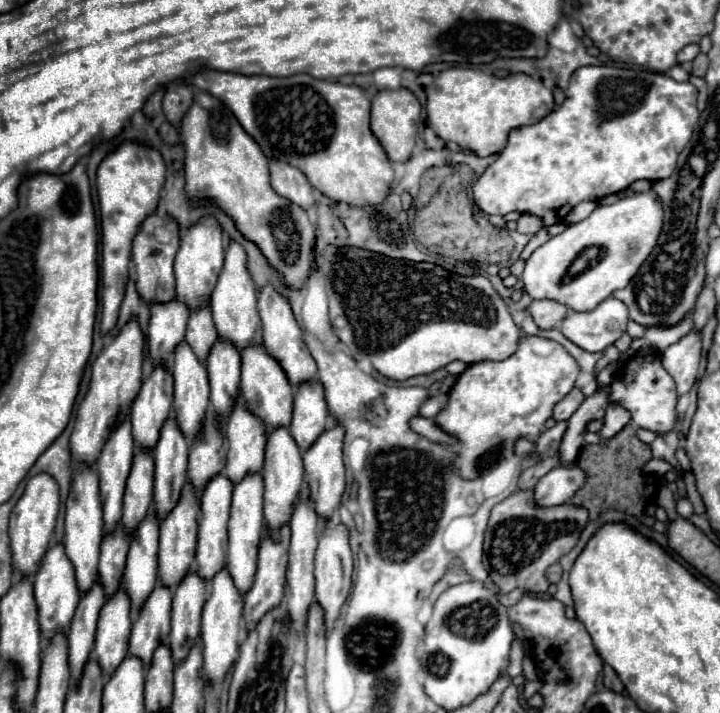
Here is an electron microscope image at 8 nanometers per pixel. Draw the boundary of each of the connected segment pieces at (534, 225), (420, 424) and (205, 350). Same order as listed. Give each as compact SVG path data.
M521 215L517 219L517 231L525 235L535 235L543 227L543 221L535 215Z
M413 417L413 419L409 421L409 427L411 427L415 433L427 437L429 441L439 441L439 443L449 443L449 445L455 445L455 443L457 443L453 437L445 435L445 433L443 433L435 423L433 423L433 419Z
M203 307L201 311L193 311L189 317L185 343L193 349L193 353L197 355L199 361L207 359L215 341L217 341L217 331L215 331L213 319L211 319L211 309Z

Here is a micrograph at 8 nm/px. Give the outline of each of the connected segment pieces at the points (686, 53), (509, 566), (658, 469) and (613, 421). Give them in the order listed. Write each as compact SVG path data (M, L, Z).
M698 44L685 46L677 56L678 63L691 62L700 53Z
M519 489L505 501L497 503L491 511L485 531L483 565L501 593L509 593L517 587L523 587L531 593L545 593L549 587L549 581L545 579L547 567L557 563L577 545L579 535L587 525L589 513L585 507L577 507L573 503L537 507L533 503L533 489Z
M651 459L651 461L647 461L647 463L643 465L641 471L645 471L645 473L653 473L653 475L665 475L667 471L673 471L673 467L671 467L669 463L661 461L661 459Z
M609 403L607 407L607 413L605 413L605 425L601 429L601 437L603 439L611 439L613 435L617 435L627 423L631 421L631 413L619 405L619 403Z

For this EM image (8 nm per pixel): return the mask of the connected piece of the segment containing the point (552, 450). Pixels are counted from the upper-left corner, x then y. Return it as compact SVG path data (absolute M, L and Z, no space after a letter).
M559 421L559 423L555 423L555 427L551 427L551 429L541 433L541 437L537 439L537 453L541 455L541 459L553 457L559 451L559 445L561 445L561 439L565 435L565 429L567 429L567 423Z

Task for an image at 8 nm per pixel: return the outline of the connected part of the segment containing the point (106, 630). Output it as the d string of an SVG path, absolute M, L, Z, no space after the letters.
M123 589L109 597L101 609L93 659L101 671L109 677L127 657L127 645L131 635L131 601Z

